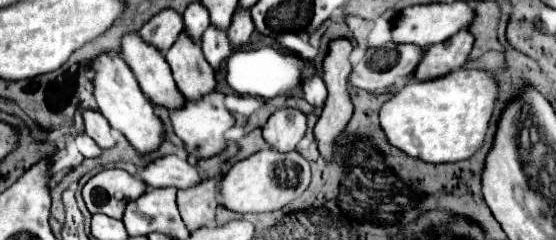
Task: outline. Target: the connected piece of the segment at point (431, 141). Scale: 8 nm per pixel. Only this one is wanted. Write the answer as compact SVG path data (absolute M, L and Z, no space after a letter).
M460 68L456 72L446 74L444 78L436 78L430 82L414 82L394 94L380 108L380 126L388 138L388 142L412 158L422 158L432 164L442 162L460 162L472 158L482 146L484 136L488 134L488 122L498 102L498 80L488 70L468 70Z

